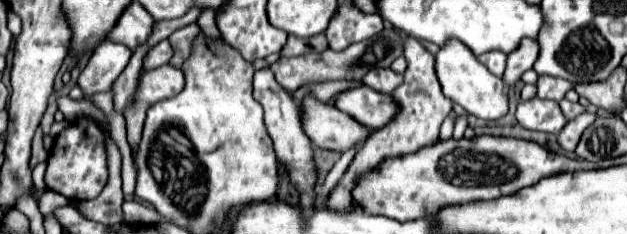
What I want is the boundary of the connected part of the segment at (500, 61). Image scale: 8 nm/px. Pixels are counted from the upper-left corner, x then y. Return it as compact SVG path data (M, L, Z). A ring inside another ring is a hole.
M490 51L490 53L484 53L484 55L478 57L478 61L480 61L482 65L486 65L488 71L494 73L494 75L498 75L498 77L504 73L504 67L506 67L506 55L504 55L502 51Z

